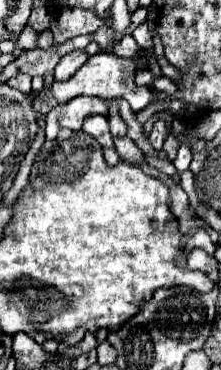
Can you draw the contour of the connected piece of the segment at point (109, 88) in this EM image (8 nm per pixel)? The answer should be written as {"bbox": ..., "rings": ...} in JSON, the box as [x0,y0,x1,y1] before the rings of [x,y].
{"bbox":[31,53,153,115],"rings":[[[97,53],[91,55],[87,59],[87,63],[67,81],[53,81],[53,85],[47,89],[43,87],[39,93],[31,93],[31,103],[33,109],[41,115],[41,113],[49,113],[53,107],[57,107],[59,103],[67,103],[73,97],[79,95],[89,95],[89,97],[99,97],[99,99],[117,99],[122,98],[129,103],[133,111],[141,111],[147,107],[149,101],[153,99],[153,92],[147,86],[138,86],[133,81],[135,73],[137,73],[137,63],[133,59],[123,59],[117,57],[113,53]]]}

